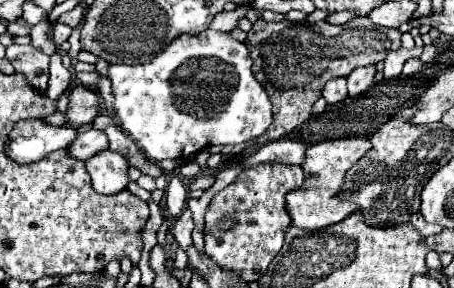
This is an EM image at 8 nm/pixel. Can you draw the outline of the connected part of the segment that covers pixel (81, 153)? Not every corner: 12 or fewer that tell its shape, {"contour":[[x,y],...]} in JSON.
{"contour":[[98,130],[78,134],[66,148],[68,156],[84,160],[106,148]]}

